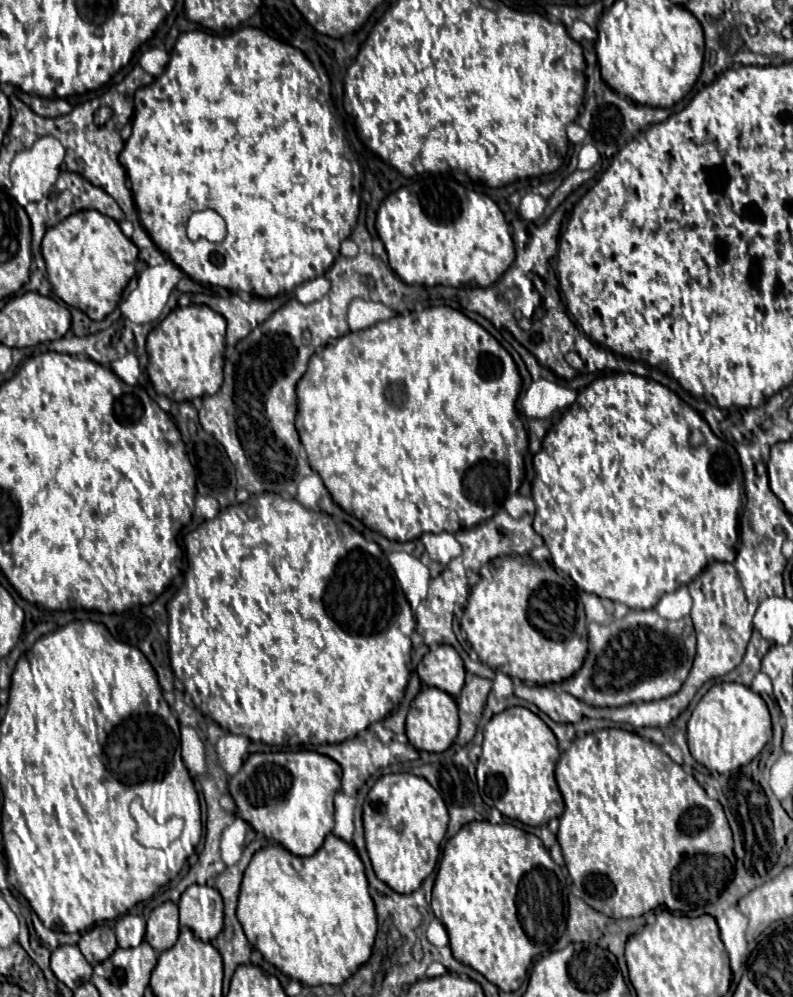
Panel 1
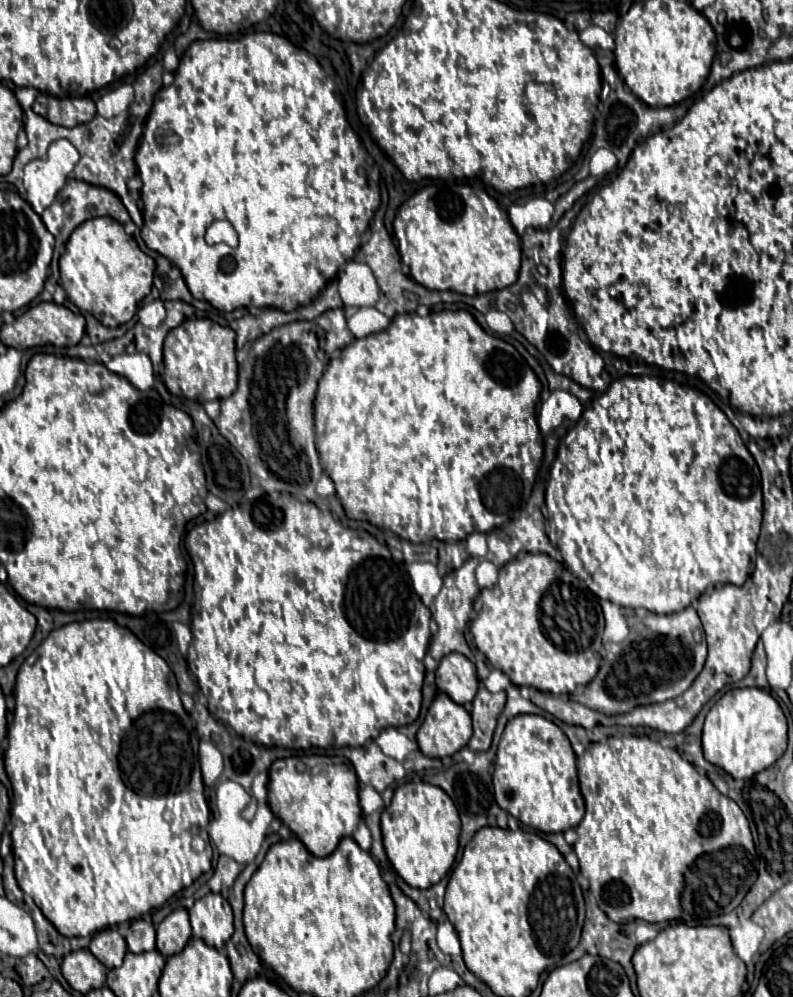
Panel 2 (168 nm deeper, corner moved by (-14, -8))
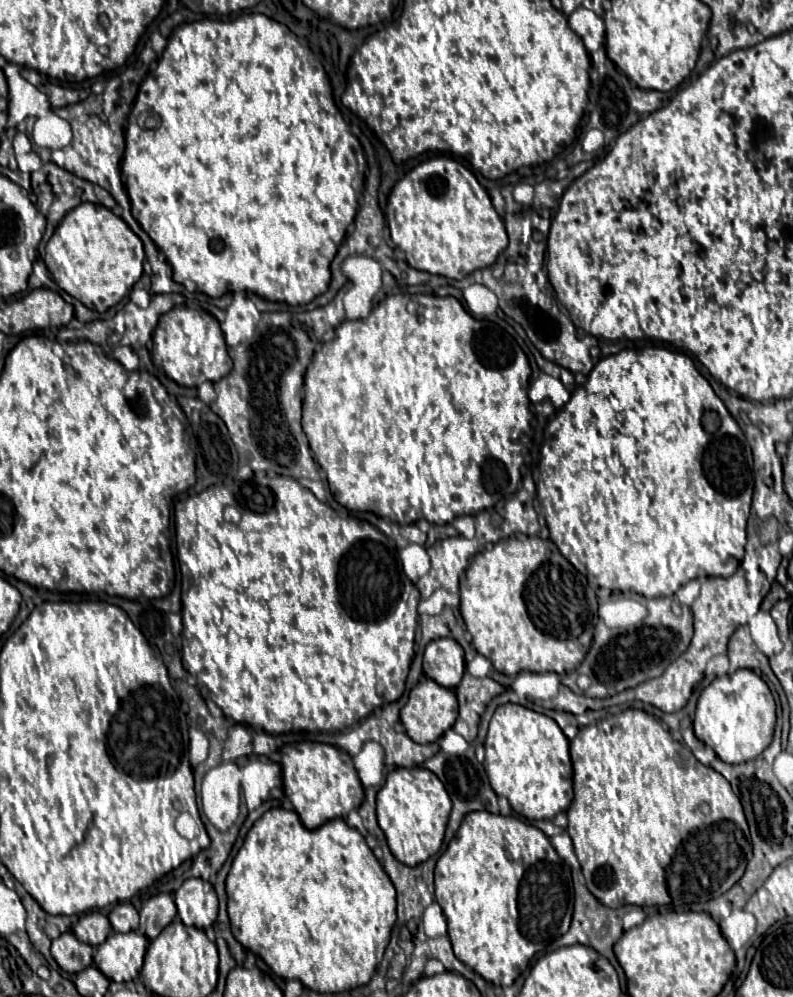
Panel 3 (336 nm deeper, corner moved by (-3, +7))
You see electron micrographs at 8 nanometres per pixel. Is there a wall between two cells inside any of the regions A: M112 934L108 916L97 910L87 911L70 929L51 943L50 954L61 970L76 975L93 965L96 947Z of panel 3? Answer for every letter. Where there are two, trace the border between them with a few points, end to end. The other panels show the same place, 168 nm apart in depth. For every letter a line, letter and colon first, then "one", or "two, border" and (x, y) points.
A: two, border (70, 928), (79, 939), (94, 948)

